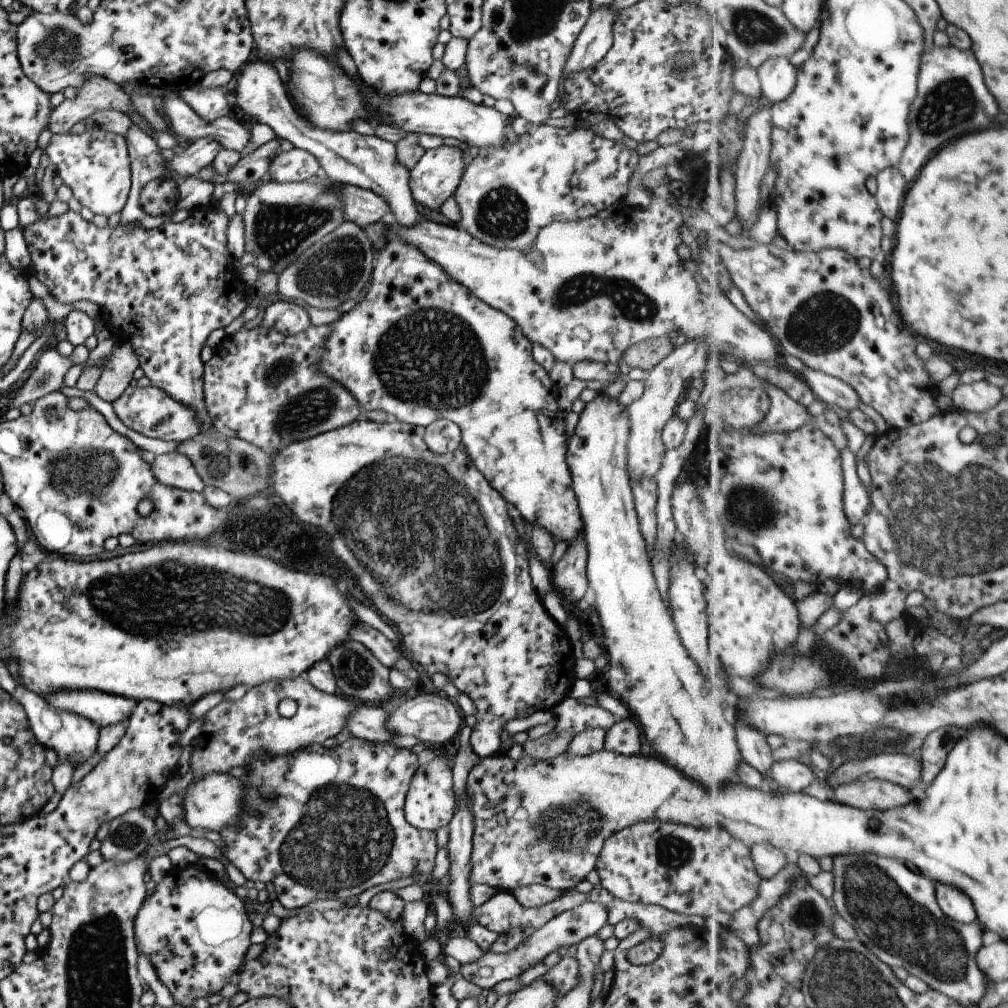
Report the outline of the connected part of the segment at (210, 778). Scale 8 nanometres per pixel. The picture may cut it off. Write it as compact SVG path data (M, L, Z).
M228 773L205 774L199 780L192 780L182 794L184 819L191 829L199 829L206 833L217 832L225 826L235 826L235 818L239 818L243 796L243 782Z

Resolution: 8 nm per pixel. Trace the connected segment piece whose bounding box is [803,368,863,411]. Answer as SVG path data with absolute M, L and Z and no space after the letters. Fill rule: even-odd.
M814 368L807 369L803 378L811 386L816 398L825 403L836 404L846 411L859 409L859 404L863 404L857 390L840 378Z

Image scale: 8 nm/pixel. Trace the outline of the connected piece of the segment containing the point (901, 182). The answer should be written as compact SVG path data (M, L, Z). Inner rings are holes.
M898 167L887 168L877 176L876 199L884 216L897 221L904 209L905 199L911 185Z

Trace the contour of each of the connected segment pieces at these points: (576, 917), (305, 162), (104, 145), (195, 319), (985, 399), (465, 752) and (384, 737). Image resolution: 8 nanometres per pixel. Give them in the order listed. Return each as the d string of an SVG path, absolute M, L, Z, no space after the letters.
M584 902L575 908L564 910L550 918L543 926L535 928L525 940L507 954L495 954L486 950L479 960L469 964L459 964L458 976L463 977L475 990L491 989L492 986L515 976L519 976L529 966L539 964L550 952L563 952L569 946L579 944L583 938L593 936L607 923L607 910L599 904Z
M293 147L287 152L277 151L271 158L266 175L278 183L297 183L317 177L321 168L317 158L309 152Z
M97 125L81 134L52 134L45 148L46 163L53 164L73 198L97 216L113 216L123 208L130 186L130 164L124 138Z
M210 203L203 206L195 207L191 210L189 216L182 222L173 223L165 222L151 230L139 228L131 228L131 230L123 230L121 226L111 228L104 226L98 228L91 221L84 220L79 212L65 211L59 216L53 216L48 218L39 218L35 224L29 224L22 229L21 234L27 246L27 252L29 252L29 267L30 274L34 274L35 278L47 288L52 294L52 297L61 304L71 304L79 300L87 300L93 304L96 304L101 310L102 321L108 326L109 334L113 334L115 341L117 342L129 342L131 348L133 348L133 354L137 356L138 368L143 371L145 377L149 379L150 385L160 388L171 396L175 402L179 402L179 406L183 408L191 408L195 412L195 420L199 424L199 434L205 434L209 430L213 430L213 424L207 416L207 410L203 402L203 366L199 358L199 351L204 345L205 338L211 330L215 328L225 328L229 322L241 315L243 310L250 304L251 296L235 296L233 288L235 288L235 282L233 279L237 276L235 268L233 267L233 258L227 252L225 247L225 232L227 230L227 224L229 220L227 216L220 210L216 209Z
M983 380L973 384L960 383L951 396L954 408L981 414L995 408L1005 394L1001 387Z
M463 725L459 734L459 747L456 751L451 768L451 781L453 782L453 794L455 794L455 804L461 802L461 798L466 796L465 785L468 771L476 764L478 757L469 746L470 727Z
M358 704L357 710L347 718L345 730L351 736L371 743L389 743L395 734L385 730L387 713L380 706L373 704Z

